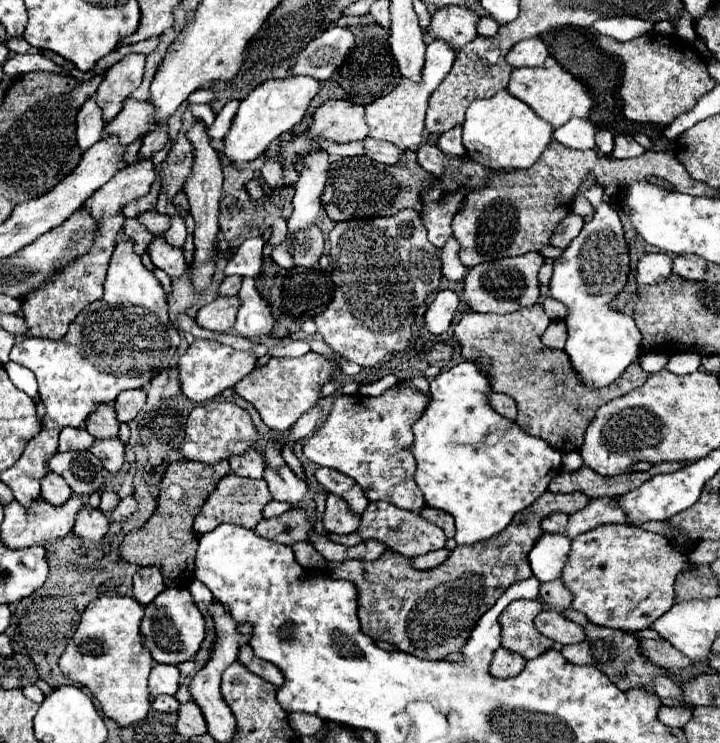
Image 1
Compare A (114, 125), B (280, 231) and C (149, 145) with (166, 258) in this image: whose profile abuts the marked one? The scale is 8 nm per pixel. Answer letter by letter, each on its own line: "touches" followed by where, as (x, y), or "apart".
A: apart
B: apart
C: apart

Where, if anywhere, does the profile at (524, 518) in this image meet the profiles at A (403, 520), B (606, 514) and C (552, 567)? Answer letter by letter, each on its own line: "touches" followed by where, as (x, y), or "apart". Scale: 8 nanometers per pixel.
A: touches (399, 553)
B: touches (580, 509)
C: touches (533, 544)

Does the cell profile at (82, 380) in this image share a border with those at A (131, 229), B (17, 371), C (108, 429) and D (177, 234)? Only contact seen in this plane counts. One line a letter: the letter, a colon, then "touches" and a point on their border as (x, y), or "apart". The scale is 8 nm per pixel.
A: touches (133, 248)
B: touches (36, 382)
C: touches (93, 409)
D: apart

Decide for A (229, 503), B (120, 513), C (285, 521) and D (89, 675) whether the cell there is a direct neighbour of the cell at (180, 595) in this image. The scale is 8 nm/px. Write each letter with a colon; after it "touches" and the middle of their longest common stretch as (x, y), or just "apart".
A: apart
B: apart
C: apart
D: touches (141, 636)

